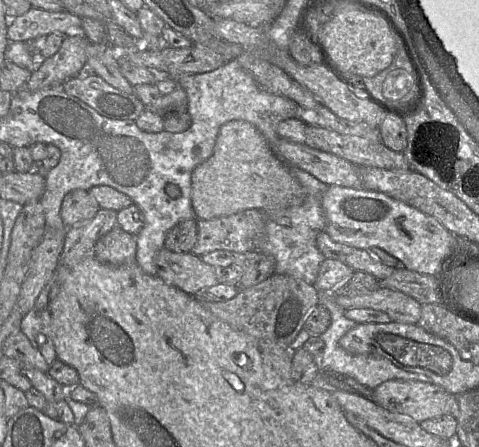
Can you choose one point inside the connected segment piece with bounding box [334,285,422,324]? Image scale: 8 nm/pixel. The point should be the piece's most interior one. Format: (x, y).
(402, 308)

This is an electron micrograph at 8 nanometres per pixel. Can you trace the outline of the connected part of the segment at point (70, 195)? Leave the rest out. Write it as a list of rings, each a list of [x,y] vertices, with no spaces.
[[[76,189],[68,192],[62,201],[61,217],[66,228],[92,219],[99,210],[97,201],[88,191]]]

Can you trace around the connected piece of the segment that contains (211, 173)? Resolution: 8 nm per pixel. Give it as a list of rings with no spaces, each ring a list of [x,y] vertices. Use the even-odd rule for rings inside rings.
[[[233,120],[221,126],[213,154],[191,175],[192,207],[196,220],[229,216],[244,210],[280,210],[298,207],[306,191],[288,166],[269,147],[264,136],[251,123]]]

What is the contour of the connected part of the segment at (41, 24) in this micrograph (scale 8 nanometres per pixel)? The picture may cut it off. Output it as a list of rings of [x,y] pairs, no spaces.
[[[32,7],[25,14],[11,19],[7,26],[7,38],[13,41],[32,41],[52,33],[63,36],[84,34],[82,18],[68,12],[51,12]]]

